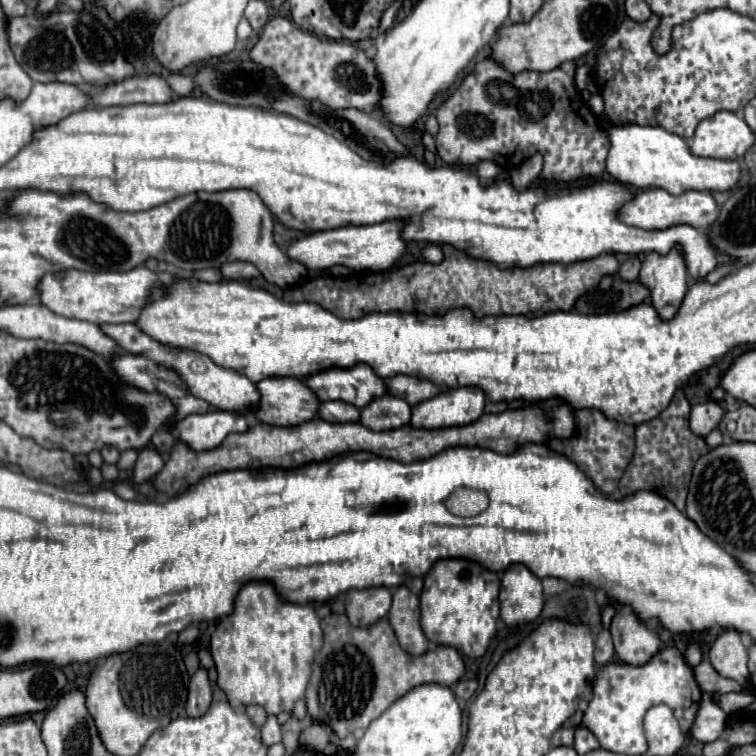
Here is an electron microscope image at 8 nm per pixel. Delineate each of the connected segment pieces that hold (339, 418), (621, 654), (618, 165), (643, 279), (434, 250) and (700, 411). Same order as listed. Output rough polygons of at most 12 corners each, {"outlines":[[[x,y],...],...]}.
{"outlines":[[[324,401],[320,417],[334,423],[360,421],[360,409],[344,401]],[[618,611],[610,633],[618,659],[648,663],[660,647],[632,611]],[[664,127],[608,129],[606,171],[638,189],[730,191],[740,161]],[[680,245],[646,255],[640,283],[662,319],[676,315],[688,289]],[[440,245],[424,247],[422,255],[428,263],[444,261]],[[714,401],[694,405],[690,429],[706,437],[718,427],[722,407]]]}

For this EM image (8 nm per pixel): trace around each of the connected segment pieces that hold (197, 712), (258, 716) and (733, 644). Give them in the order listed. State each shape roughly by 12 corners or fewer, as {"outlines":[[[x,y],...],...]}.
{"outlines":[[[198,669],[188,687],[186,713],[202,717],[212,703],[206,669]],[[258,705],[246,709],[256,727],[266,723],[266,713]],[[724,631],[708,657],[718,675],[748,683],[748,651]]]}

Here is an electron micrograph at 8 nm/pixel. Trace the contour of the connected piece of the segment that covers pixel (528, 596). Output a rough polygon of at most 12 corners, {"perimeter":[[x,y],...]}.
{"perimeter":[[510,565],[500,587],[500,619],[514,627],[542,611],[540,579]]}

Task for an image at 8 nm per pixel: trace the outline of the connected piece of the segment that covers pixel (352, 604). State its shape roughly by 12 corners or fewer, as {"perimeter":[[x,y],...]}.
{"perimeter":[[386,587],[350,589],[346,615],[368,627],[388,615]]}

